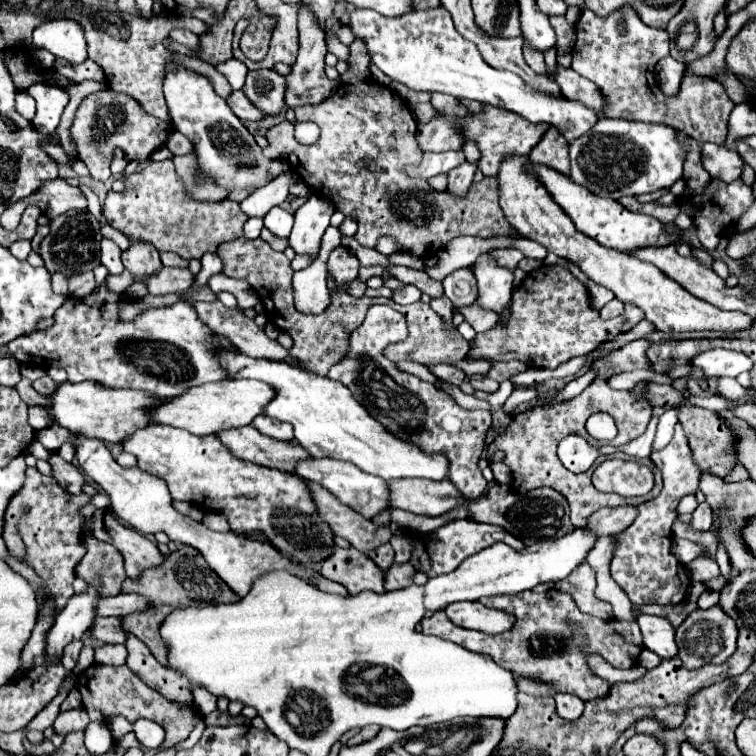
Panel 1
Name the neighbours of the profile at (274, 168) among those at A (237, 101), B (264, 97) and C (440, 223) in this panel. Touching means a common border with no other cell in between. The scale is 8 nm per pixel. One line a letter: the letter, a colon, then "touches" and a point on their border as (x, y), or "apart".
A: touches (233, 112)
B: apart
C: touches (273, 159)

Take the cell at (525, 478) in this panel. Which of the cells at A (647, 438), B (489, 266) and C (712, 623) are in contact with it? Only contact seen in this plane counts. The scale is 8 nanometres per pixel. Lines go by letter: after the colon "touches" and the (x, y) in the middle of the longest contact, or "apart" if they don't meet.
A: touches (632, 439)
B: apart
C: apart

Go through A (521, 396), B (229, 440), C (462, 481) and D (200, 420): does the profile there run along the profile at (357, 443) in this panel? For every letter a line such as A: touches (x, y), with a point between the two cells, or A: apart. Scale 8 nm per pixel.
A: apart
B: touches (305, 449)
C: touches (390, 429)
D: touches (261, 381)

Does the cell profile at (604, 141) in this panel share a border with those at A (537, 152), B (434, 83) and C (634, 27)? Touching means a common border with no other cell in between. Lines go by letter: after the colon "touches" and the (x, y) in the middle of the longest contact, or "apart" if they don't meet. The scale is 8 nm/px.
A: touches (568, 159)
B: touches (587, 130)
C: touches (644, 121)

